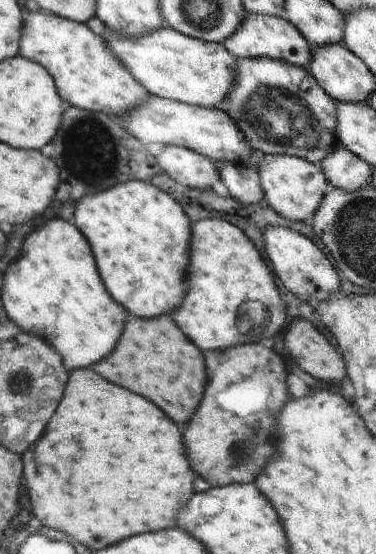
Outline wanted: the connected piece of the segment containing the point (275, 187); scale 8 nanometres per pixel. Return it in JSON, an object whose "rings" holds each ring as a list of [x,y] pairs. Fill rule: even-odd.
{"rings":[[[264,155],[258,166],[259,183],[263,190],[264,200],[288,220],[309,223],[323,200],[333,186],[326,180],[319,164],[311,163],[303,158],[288,155]]]}

